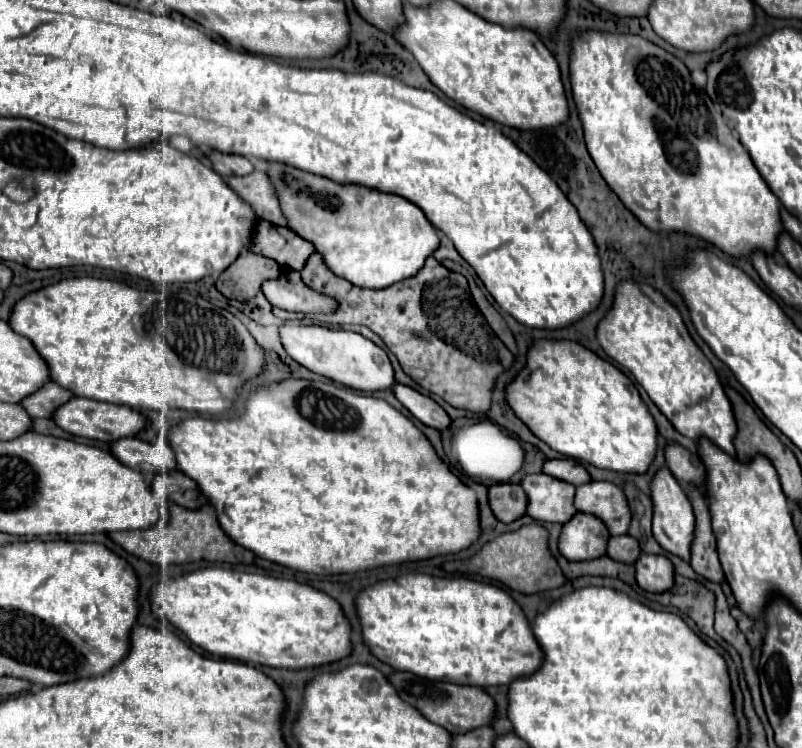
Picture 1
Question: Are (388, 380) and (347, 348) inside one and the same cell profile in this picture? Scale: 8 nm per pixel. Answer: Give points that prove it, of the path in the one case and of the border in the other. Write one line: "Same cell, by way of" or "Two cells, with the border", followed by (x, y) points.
Same cell, by way of (363, 360)

